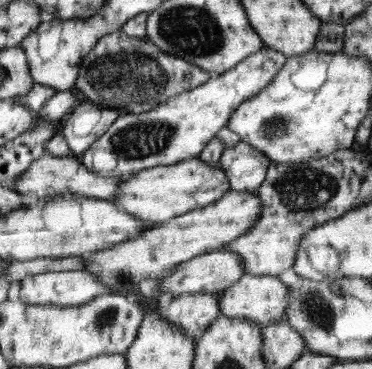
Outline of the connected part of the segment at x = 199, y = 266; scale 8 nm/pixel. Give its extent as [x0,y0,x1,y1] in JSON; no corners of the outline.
[159,249,244,299]

